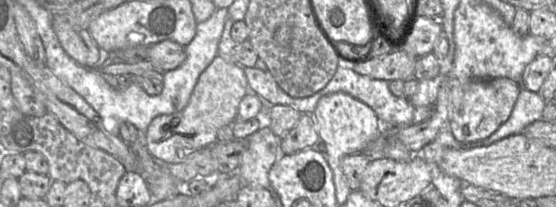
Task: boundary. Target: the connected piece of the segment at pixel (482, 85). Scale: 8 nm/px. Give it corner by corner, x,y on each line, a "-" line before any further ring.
509,78
490,80
448,81
449,129
462,144
484,140
509,118
520,92
520,83

